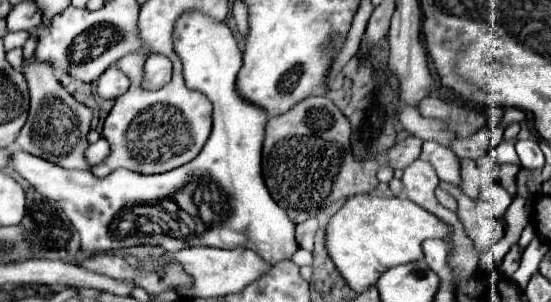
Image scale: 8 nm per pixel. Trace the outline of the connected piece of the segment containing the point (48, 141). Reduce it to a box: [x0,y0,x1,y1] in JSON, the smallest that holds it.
[16,57,94,169]

